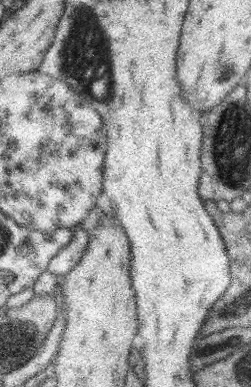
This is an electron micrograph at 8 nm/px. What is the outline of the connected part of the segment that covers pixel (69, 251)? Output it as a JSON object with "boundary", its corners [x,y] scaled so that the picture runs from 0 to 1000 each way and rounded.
{"boundary":[[[315,579],[299,584],[291,612],[231,659],[223,659],[187,687],[187,700],[223,708],[235,718],[279,703],[315,682],[323,661],[335,659],[355,623],[355,594],[327,589]]]}

